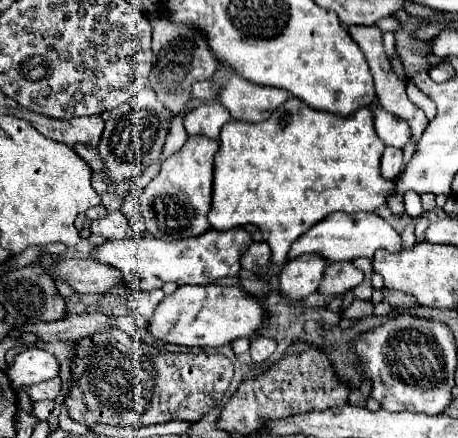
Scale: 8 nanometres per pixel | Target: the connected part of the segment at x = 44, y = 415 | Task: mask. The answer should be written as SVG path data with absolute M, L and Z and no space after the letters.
M51 400L33 402L31 408L33 408L33 416L37 416L39 420L47 420L51 416L51 412L53 412L53 402Z

